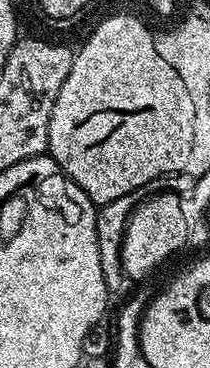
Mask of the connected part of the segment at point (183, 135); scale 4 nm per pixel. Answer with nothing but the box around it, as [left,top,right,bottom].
[47,16,194,206]

